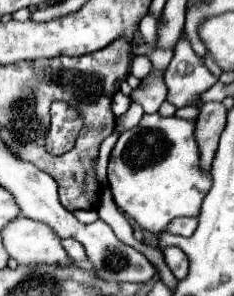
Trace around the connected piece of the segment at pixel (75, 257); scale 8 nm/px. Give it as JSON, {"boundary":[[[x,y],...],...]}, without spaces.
{"boundary":[[[63,240],[63,248],[67,250],[67,254],[69,254],[69,258],[73,260],[73,262],[77,262],[77,264],[81,264],[81,262],[85,262],[87,260],[87,256],[85,256],[85,250],[83,250],[83,244],[81,242],[77,242],[77,240]]]}

